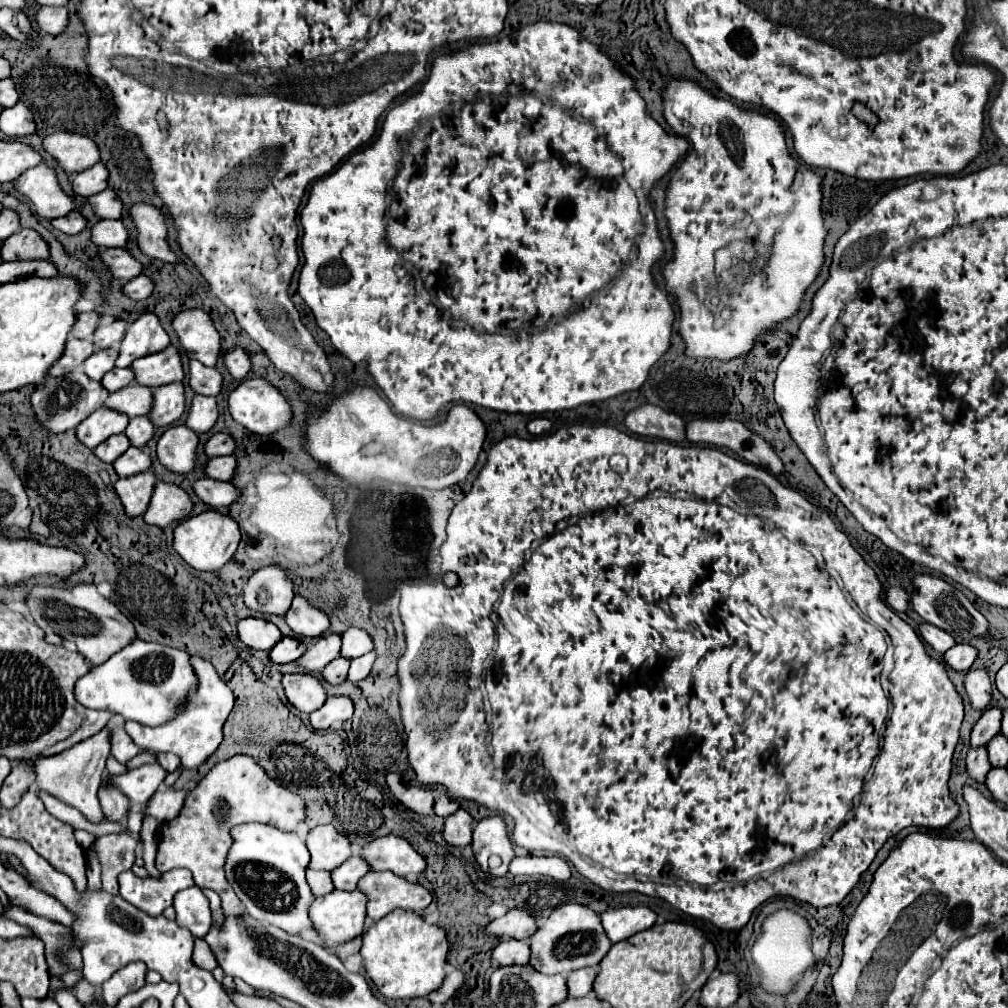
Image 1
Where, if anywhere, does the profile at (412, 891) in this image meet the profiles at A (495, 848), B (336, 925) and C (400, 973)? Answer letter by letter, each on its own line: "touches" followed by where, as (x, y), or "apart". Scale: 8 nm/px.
A: apart
B: touches (367, 899)
C: touches (399, 908)

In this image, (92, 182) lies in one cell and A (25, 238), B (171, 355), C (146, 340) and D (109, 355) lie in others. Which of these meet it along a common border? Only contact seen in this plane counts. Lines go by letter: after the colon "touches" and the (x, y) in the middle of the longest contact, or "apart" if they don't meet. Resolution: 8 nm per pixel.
A: apart
B: apart
C: apart
D: apart

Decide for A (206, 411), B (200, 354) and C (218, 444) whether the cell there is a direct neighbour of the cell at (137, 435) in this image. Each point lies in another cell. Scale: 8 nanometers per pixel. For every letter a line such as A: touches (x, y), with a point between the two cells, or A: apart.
A: apart
B: apart
C: apart

